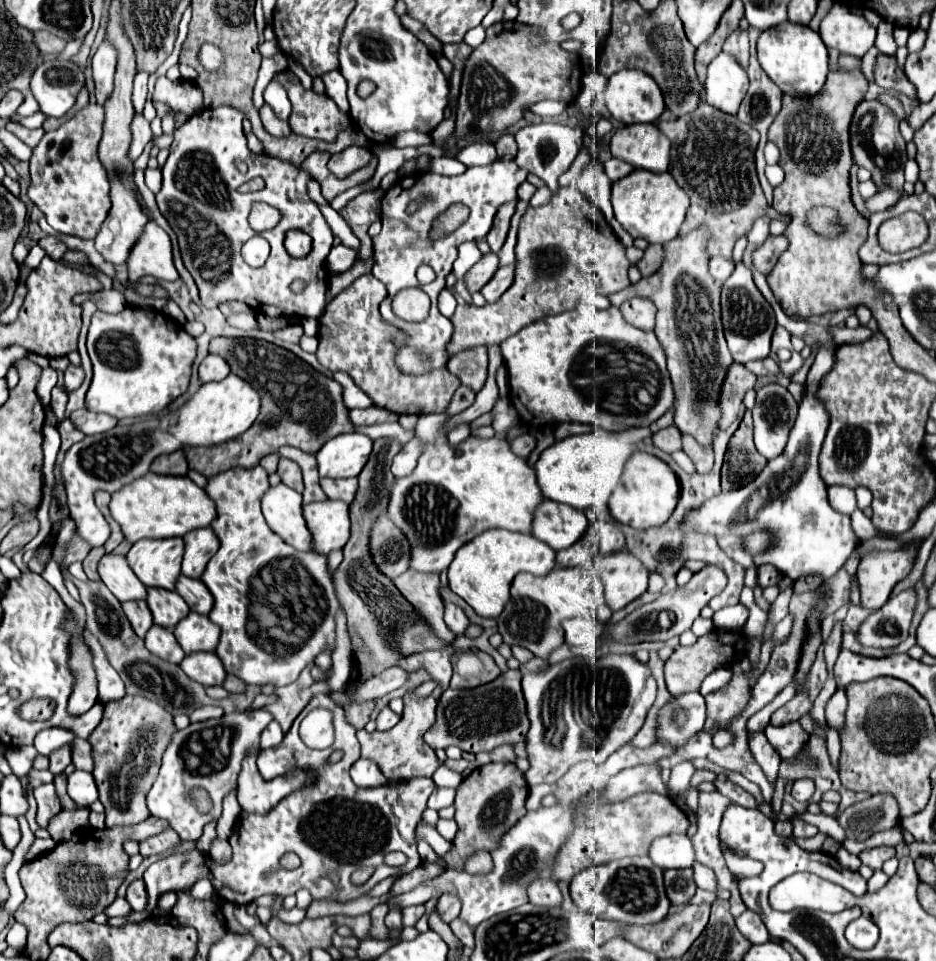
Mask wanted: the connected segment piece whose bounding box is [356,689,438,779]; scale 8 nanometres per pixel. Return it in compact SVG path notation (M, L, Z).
M414 689L408 691L404 697L404 713L398 725L394 725L390 731L356 731L356 737L362 747L362 757L372 759L380 771L390 779L416 779L416 777L432 777L434 769L438 767L438 757L432 747L424 743L424 733L434 725L436 721L436 699L432 695L428 697L416 697Z

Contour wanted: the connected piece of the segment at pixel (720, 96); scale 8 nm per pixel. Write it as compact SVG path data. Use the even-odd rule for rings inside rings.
M722 51L708 67L708 79L704 83L704 89L704 99L708 105L728 115L736 115L748 89L748 75L734 61L734 57L728 57L728 53Z

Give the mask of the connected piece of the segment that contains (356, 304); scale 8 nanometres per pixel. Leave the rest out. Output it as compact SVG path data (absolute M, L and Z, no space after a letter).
M372 275L358 277L348 289L332 299L332 303L324 309L322 317L318 319L318 351L316 359L322 367L334 371L344 371L352 377L352 381L372 399L374 405L402 413L444 413L450 405L454 391L458 389L460 381L452 375L446 367L432 369L424 375L408 375L398 369L394 357L398 349L404 345L404 335L394 325L388 325L378 305L386 297L384 285L374 279Z

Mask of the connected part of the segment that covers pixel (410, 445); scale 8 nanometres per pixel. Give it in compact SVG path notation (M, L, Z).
M414 437L414 439L410 439L404 447L402 447L402 451L394 457L394 463L392 463L392 473L394 473L394 477L406 477L406 475L410 475L412 471L414 471L414 465L416 465L416 461L418 461L418 453L422 451L422 447L420 447L420 441Z

